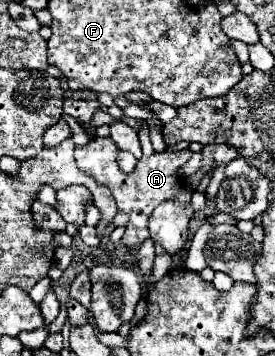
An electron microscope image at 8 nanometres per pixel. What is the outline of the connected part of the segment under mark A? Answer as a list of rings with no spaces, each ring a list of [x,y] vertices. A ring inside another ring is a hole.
[[[90,138],[90,142],[86,146],[76,146],[76,154],[74,154],[78,166],[82,172],[90,174],[100,186],[106,186],[116,204],[118,210],[126,212],[130,216],[130,222],[126,224],[126,232],[122,236],[122,244],[126,248],[136,248],[142,240],[146,240],[148,234],[148,218],[152,214],[152,210],[164,202],[164,200],[172,200],[176,198],[176,194],[180,194],[180,190],[186,186],[184,178],[178,174],[178,170],[182,168],[182,164],[186,164],[192,158],[192,150],[166,150],[166,152],[154,152],[152,156],[142,156],[140,162],[136,164],[134,172],[124,174],[116,162],[118,158],[118,146],[110,140],[110,138]]]

